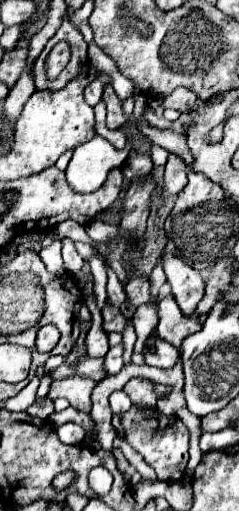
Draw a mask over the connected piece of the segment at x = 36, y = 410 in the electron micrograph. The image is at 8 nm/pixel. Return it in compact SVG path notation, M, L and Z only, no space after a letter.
M38 398L26 412L32 416L38 416L38 418L48 418L50 412L54 412L54 406L52 406L50 398Z

